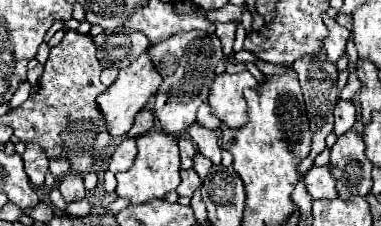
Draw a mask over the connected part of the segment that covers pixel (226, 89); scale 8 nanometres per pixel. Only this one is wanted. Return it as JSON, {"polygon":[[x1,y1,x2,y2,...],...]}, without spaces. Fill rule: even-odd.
{"polygon":[[223,73,217,75,211,91,209,91,209,105,213,109,213,113,217,113,217,117,231,129,241,129,247,123,247,105,245,105,245,97,243,97,243,89,251,87,255,89,259,83,257,79,249,73]]}

